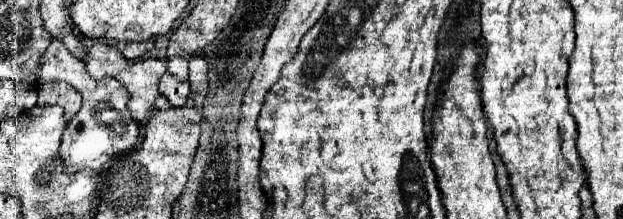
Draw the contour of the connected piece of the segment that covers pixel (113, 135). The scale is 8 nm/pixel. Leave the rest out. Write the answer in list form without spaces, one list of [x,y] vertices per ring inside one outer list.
[[[52,40],[50,48],[46,50],[40,66],[40,82],[50,80],[64,80],[68,82],[76,92],[82,96],[82,108],[78,114],[68,122],[68,128],[64,130],[62,144],[60,144],[60,158],[64,162],[66,172],[80,172],[84,168],[90,168],[94,172],[104,172],[112,160],[128,156],[132,150],[138,148],[140,142],[140,128],[132,120],[128,112],[128,90],[116,80],[94,80],[88,72],[82,60],[74,58],[60,40]]]

